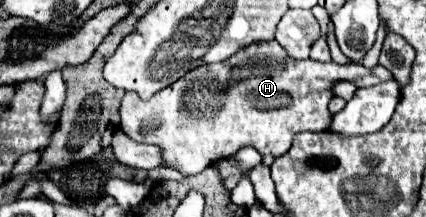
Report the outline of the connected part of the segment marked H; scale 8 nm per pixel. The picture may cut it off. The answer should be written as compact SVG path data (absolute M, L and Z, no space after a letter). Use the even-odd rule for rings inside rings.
M277 40L257 42L257 44L243 48L243 80L241 80L241 68L239 68L239 82L233 80L233 84L229 84L229 88L225 92L221 92L223 106L219 110L215 110L207 116L195 108L195 114L191 114L187 104L183 104L185 78L181 78L175 84L157 92L147 102L139 100L139 96L135 96L135 92L127 92L121 102L121 130L135 142L147 142L147 144L161 146L163 156L171 168L175 168L177 172L181 172L185 176L193 176L193 174L203 172L217 158L219 160L229 158L245 146L255 148L261 156L267 156L267 154L281 156L283 152L287 152L291 148L295 134L305 132L305 130L309 130L309 132L327 130L331 124L331 118L333 118L327 104L335 96L333 86L343 80L353 82L355 86L375 86L375 84L391 80L391 72L387 72L383 66L375 66L373 70L369 70L363 64L341 66L335 62L327 62L327 64L315 62L311 58L295 60L287 54L287 50Z

